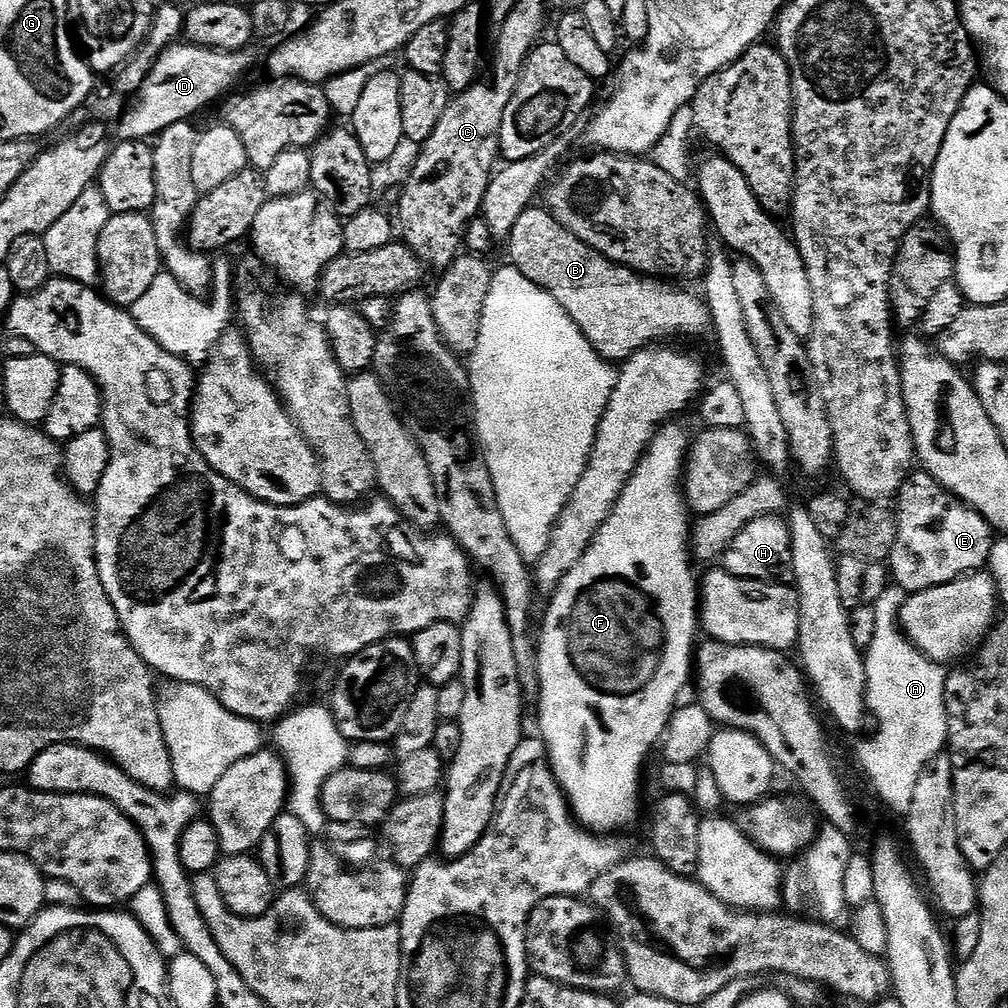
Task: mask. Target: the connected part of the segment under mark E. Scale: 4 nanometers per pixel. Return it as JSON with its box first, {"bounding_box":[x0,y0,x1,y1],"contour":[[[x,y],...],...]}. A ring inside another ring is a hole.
{"bounding_box":[890,471,994,593],"contour":[[[917,471],[914,479],[905,483],[900,489],[898,503],[900,512],[890,557],[890,576],[905,588],[905,593],[948,584],[959,576],[979,572],[987,565],[994,543],[992,525],[963,500],[937,484],[927,472]]]}

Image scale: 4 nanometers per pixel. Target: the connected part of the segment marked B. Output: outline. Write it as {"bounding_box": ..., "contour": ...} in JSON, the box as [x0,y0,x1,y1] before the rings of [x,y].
{"bounding_box":[506,206,712,362],"contour":[[[544,206],[527,208],[514,222],[506,237],[511,267],[517,268],[530,282],[546,290],[570,314],[570,318],[582,330],[585,338],[592,343],[594,350],[602,359],[609,362],[623,362],[635,352],[664,342],[667,336],[700,336],[709,331],[712,315],[707,303],[699,295],[687,292],[684,288],[675,288],[672,284],[663,284],[660,278],[652,274],[641,274],[634,268],[626,268],[606,258],[598,250],[586,246],[564,224],[559,224],[552,213]]]}

